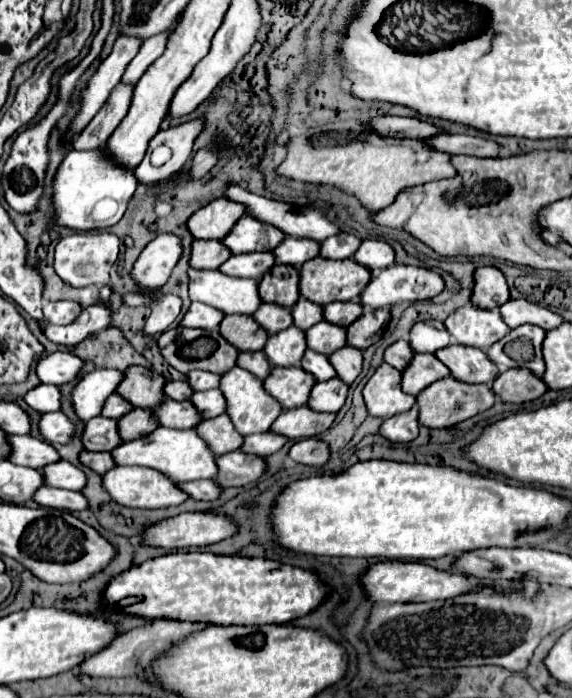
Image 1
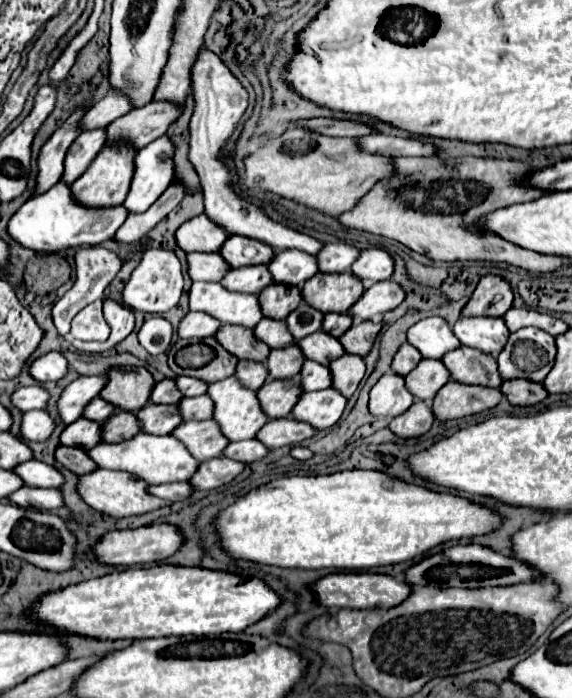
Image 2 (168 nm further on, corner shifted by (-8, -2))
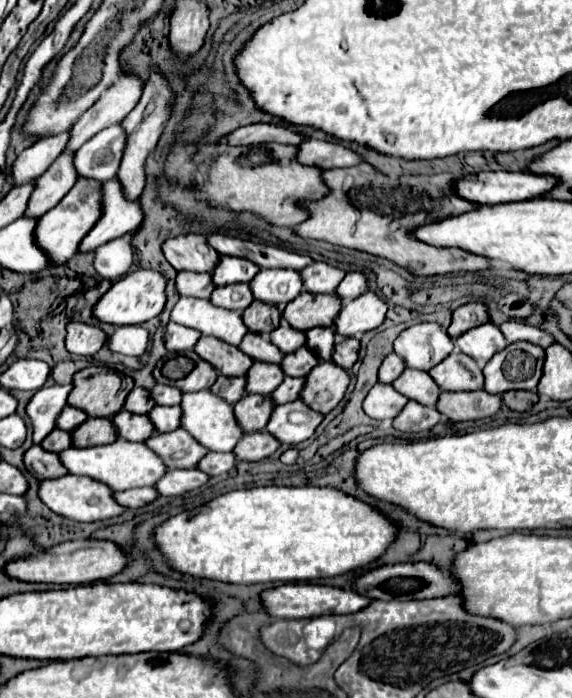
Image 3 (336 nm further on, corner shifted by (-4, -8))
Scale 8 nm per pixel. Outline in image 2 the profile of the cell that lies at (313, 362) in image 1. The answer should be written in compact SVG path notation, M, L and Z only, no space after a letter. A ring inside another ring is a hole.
M307 360L299 374L299 386L303 392L311 390L323 390L331 386L331 372L325 366L319 366L313 360Z

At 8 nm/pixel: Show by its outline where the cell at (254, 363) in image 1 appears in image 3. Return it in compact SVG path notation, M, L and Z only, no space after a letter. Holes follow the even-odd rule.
M219 376L217 382L213 384L213 392L225 400L229 400L231 404L239 402L241 396L245 394L245 382L247 378L245 376L239 376L239 378L231 378L231 376Z

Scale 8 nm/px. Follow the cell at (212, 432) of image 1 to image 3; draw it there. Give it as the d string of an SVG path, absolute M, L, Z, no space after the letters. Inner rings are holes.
M183 428L167 434L153 434L147 444L169 464L169 468L197 468L199 460L209 452Z

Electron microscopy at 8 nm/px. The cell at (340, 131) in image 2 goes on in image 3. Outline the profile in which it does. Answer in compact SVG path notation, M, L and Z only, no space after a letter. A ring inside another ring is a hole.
M251 124L237 128L229 136L221 140L221 144L229 146L245 146L245 144L257 144L257 142L285 142L285 144L303 144L307 138L299 132L293 132L279 124Z

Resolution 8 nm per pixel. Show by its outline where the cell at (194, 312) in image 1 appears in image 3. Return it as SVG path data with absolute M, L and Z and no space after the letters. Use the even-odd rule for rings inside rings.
M169 322L167 324L165 346L171 352L183 352L187 348L193 348L199 338L201 338L201 332L197 332L193 328L185 328L185 326L175 324L175 322Z

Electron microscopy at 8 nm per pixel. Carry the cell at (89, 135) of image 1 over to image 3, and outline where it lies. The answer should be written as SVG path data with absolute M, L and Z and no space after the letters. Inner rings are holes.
M61 152L61 156L57 156L57 160L45 170L45 174L37 178L25 216L43 216L73 188L73 184L77 182L73 156L75 152Z

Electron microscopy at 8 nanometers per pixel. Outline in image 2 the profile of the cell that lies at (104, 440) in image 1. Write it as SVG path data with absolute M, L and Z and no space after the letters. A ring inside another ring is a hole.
M79 418L77 422L65 426L65 430L59 436L59 442L63 446L75 446L81 450L89 450L101 442L101 424Z

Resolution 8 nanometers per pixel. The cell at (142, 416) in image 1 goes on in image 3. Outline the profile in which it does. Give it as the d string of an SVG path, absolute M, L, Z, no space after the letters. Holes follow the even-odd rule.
M89 418L85 424L73 430L73 446L101 446L117 440L117 430L109 418Z

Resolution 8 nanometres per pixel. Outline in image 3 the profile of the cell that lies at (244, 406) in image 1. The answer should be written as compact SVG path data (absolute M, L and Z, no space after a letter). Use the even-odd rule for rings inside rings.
M191 392L191 394L185 394L185 400L181 402L181 408L185 412L183 420L181 420L181 426L191 432L197 442L205 444L209 450L213 452L231 452L237 442L243 438L243 428L239 426L237 418L235 418L235 412L233 412L233 404L229 404L227 400L219 398L217 394L213 392Z

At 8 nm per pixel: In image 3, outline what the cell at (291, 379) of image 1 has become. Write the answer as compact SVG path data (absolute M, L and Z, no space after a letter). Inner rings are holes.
M245 394L237 404L235 404L235 412L237 412L237 422L241 424L241 428L245 428L245 432L259 432L265 430L271 414L273 414L273 400L271 396L261 398L259 394Z

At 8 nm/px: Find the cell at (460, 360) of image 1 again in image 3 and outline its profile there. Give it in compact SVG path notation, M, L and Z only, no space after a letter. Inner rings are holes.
M451 352L443 362L433 366L429 374L441 390L481 390L485 382L483 370L463 352Z

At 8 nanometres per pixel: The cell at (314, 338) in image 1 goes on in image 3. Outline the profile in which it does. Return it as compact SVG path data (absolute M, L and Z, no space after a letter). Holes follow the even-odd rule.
M301 346L293 354L287 354L281 362L285 376L307 376L321 360L309 346Z

